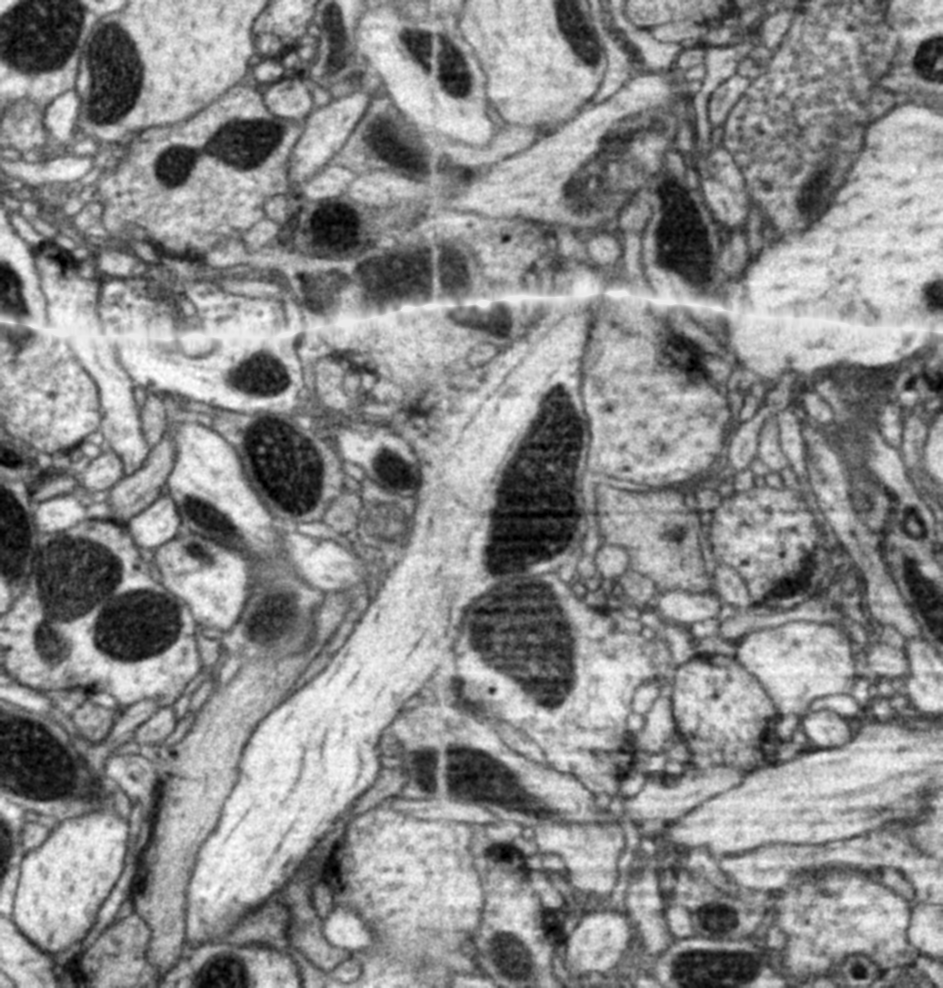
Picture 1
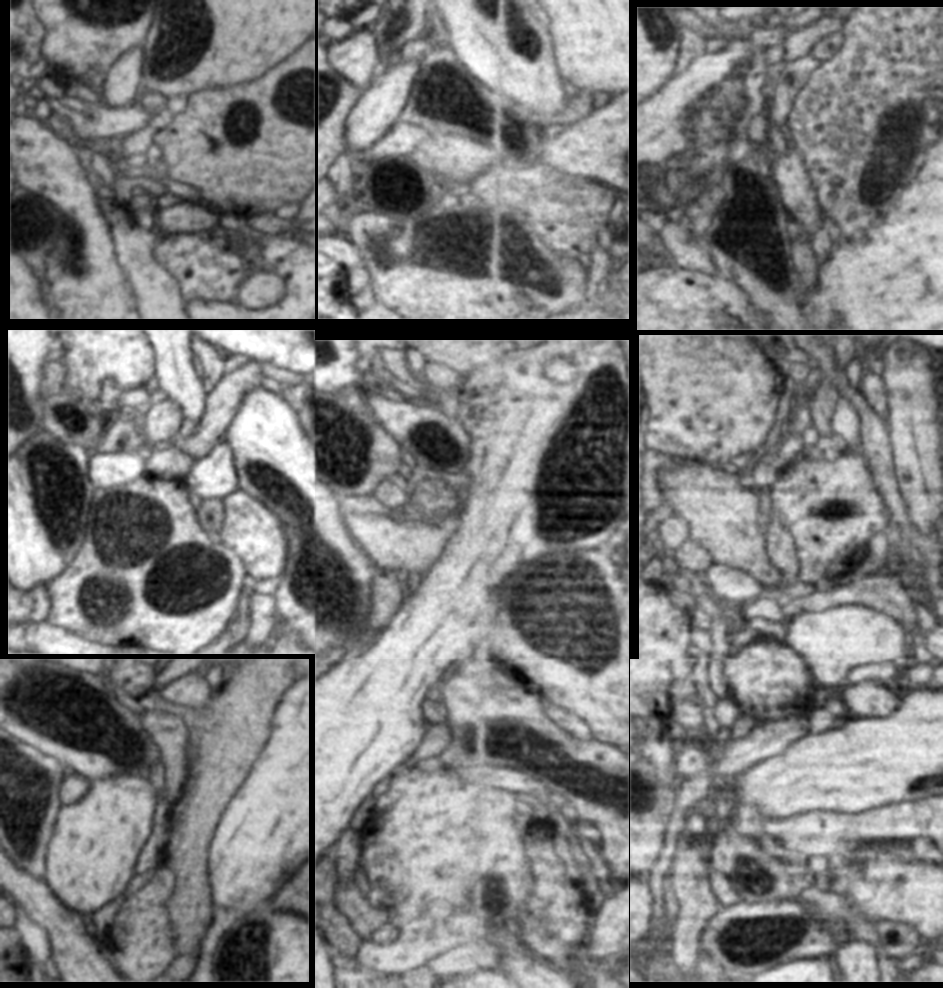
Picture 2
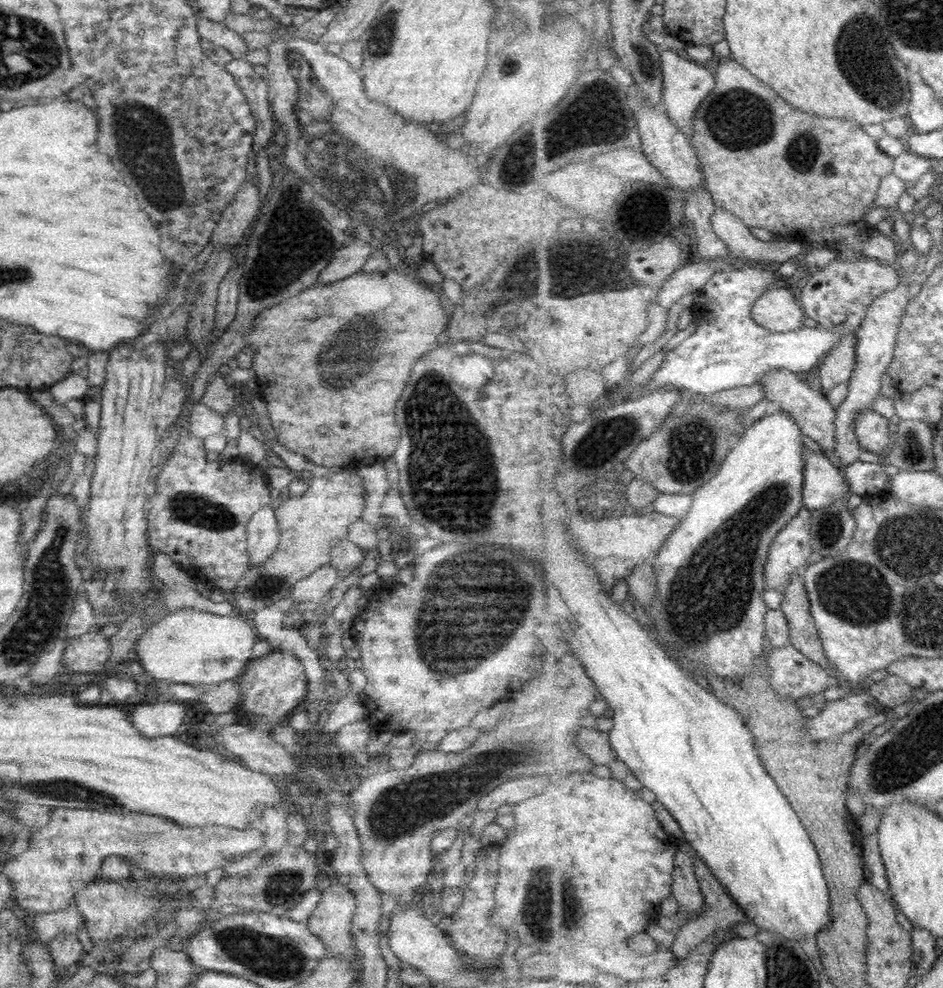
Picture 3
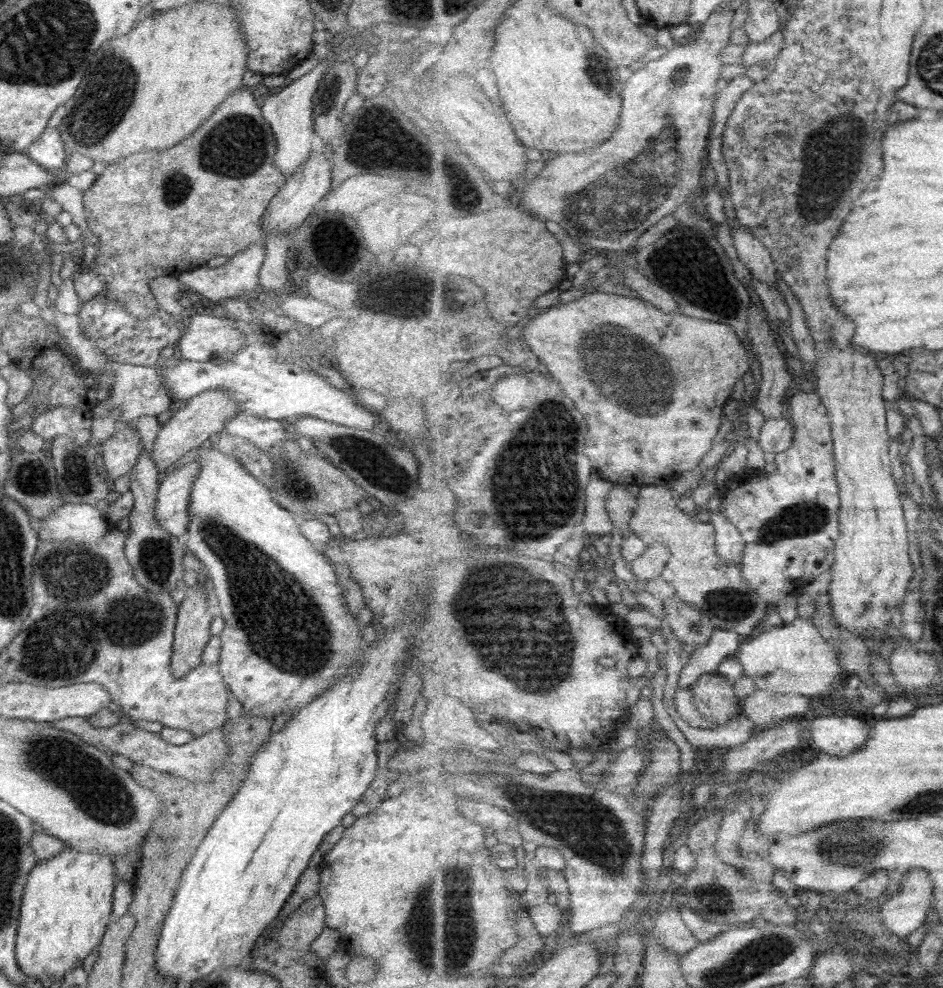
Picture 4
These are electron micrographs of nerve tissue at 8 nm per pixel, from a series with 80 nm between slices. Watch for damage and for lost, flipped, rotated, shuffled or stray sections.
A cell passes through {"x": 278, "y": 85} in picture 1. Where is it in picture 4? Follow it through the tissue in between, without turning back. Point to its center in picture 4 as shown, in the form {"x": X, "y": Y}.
{"x": 289, "y": 112}

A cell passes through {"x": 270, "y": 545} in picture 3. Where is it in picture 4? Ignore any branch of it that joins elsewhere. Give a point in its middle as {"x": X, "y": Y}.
{"x": 731, "y": 544}

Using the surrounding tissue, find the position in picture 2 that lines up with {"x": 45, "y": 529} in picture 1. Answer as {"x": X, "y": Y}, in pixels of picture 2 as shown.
{"x": 97, "y": 482}

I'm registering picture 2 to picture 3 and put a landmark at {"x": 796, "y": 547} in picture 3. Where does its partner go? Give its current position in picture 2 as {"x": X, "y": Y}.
{"x": 246, "y": 531}

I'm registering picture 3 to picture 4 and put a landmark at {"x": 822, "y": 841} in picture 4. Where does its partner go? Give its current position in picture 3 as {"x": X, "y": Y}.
{"x": 171, "y": 827}

